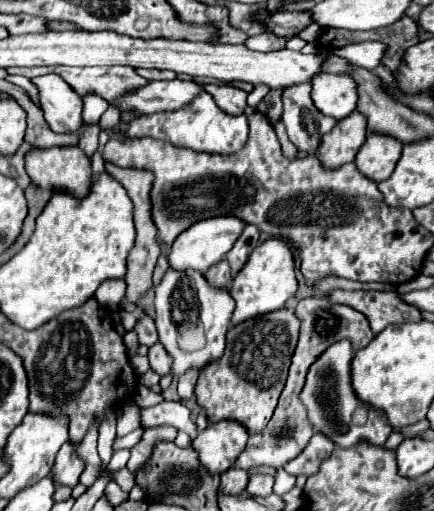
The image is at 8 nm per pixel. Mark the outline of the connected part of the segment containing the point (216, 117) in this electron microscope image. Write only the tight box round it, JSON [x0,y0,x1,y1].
[117,92,249,154]

